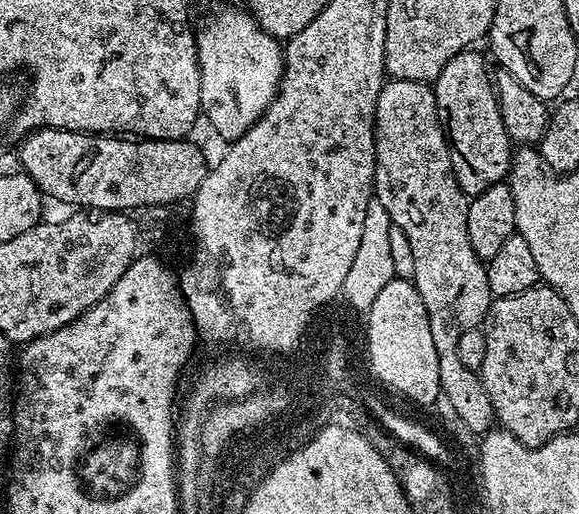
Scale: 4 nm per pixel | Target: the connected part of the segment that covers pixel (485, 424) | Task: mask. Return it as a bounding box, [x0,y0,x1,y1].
[373,79,497,437]

